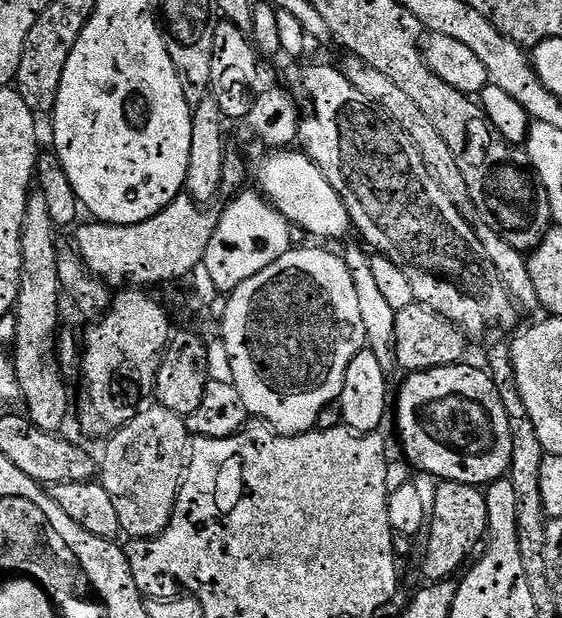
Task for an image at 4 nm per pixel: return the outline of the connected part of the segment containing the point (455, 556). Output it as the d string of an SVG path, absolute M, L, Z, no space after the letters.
M440 481L425 526L427 547L423 550L423 574L426 581L433 583L450 579L451 573L470 556L471 549L479 541L484 541L487 523L487 495L480 487Z

